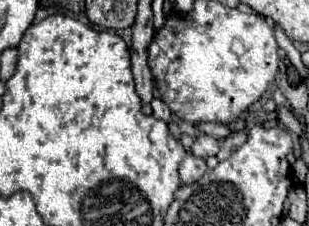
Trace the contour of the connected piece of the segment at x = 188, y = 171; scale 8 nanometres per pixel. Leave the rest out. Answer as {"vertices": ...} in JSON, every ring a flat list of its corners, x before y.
{"vertices":[[187,154,187,158,179,166,179,178,181,178,183,184,193,184,193,182,201,180,205,170,207,170,207,164,205,164,203,158]]}

